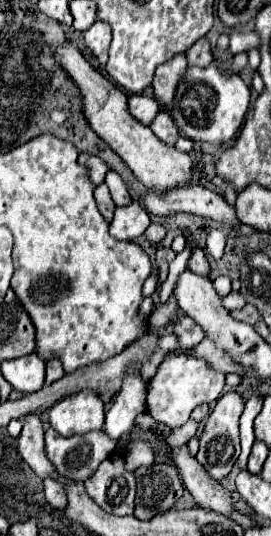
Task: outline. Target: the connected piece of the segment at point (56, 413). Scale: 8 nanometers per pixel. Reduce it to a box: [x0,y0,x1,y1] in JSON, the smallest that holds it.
[50,388,104,434]

